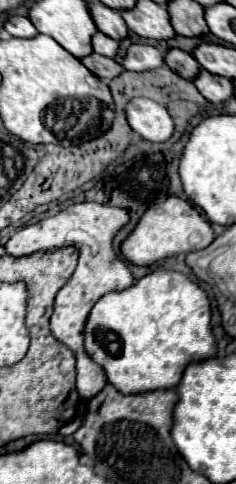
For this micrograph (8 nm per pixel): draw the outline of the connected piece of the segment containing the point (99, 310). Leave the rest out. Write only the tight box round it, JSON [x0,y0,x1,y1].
[85,270,217,394]

